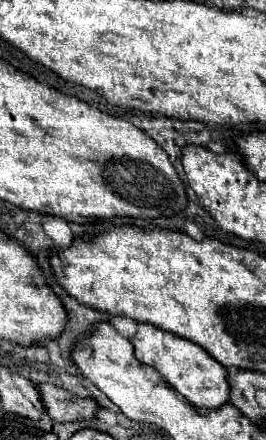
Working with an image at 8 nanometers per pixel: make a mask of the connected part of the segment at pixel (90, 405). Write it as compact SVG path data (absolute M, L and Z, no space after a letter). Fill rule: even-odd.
M48 383L40 391L42 391L42 403L46 405L46 413L58 423L90 421L90 419L96 419L96 411L100 409L94 397L84 399Z

